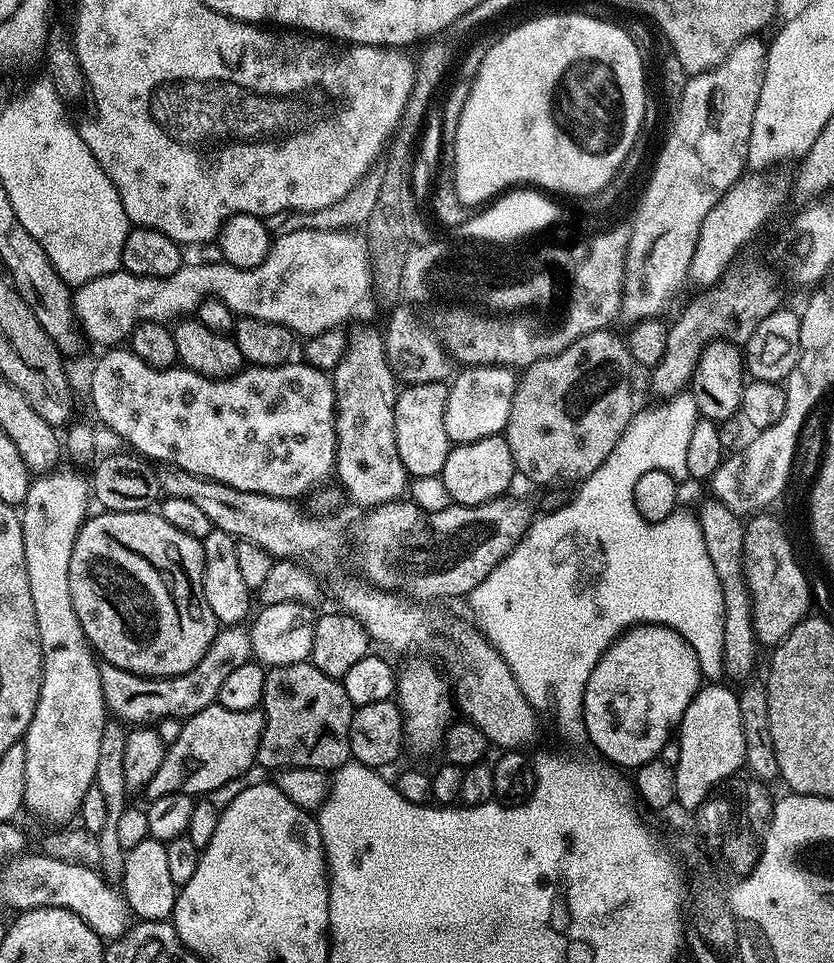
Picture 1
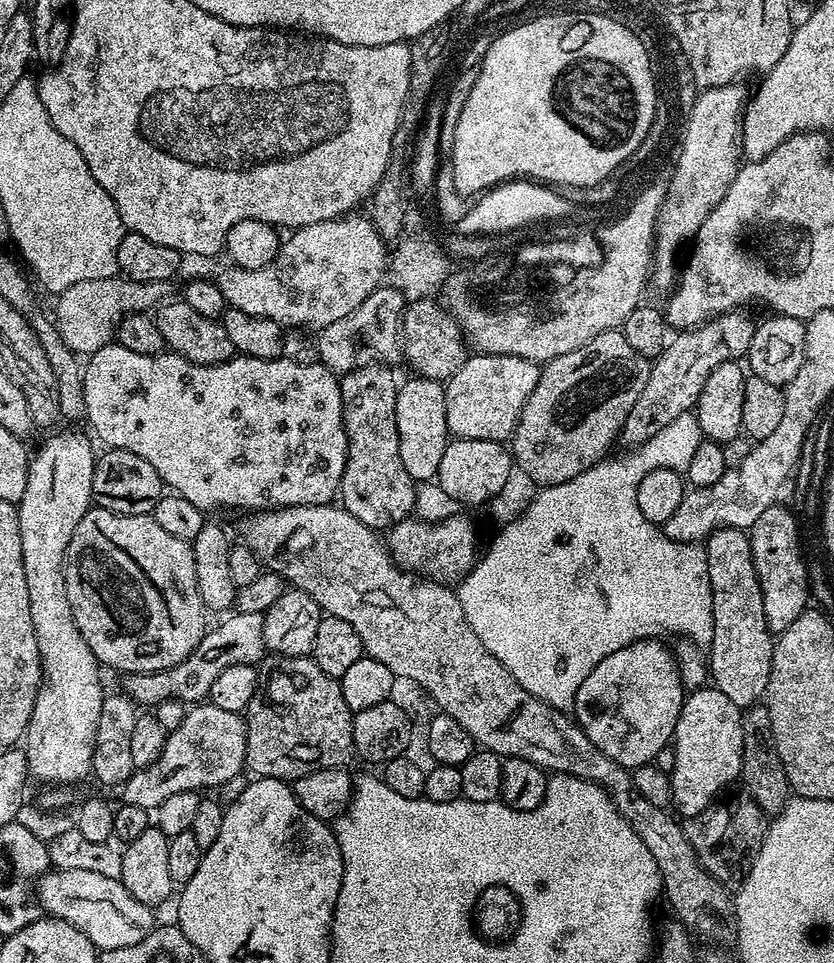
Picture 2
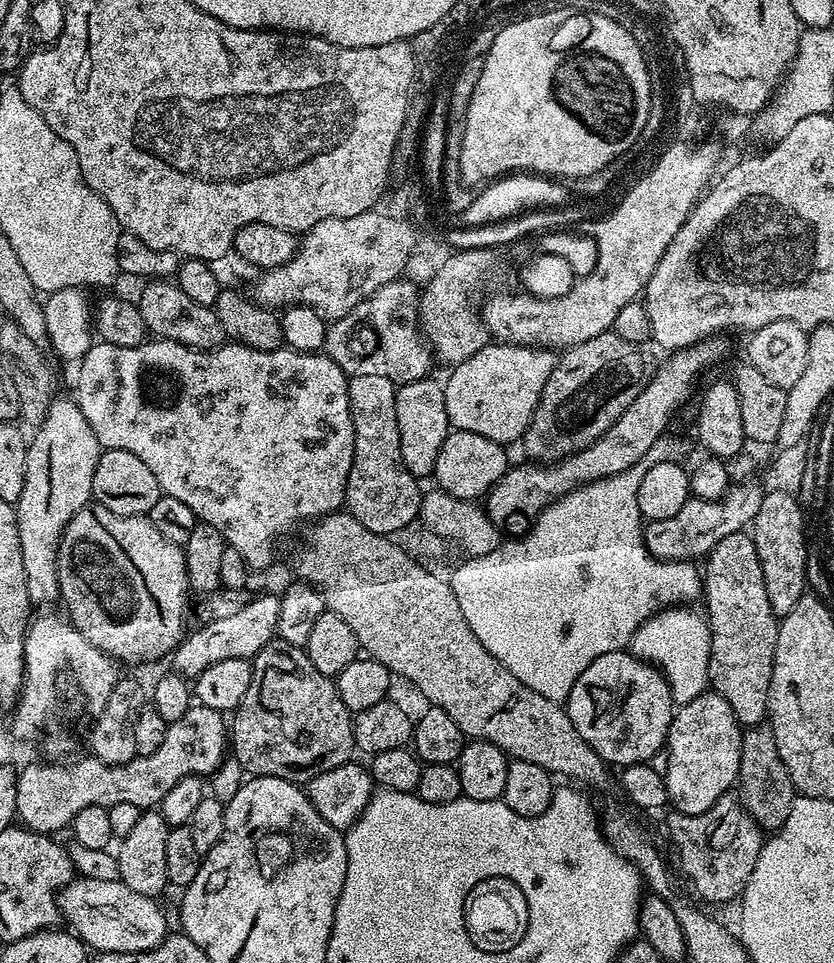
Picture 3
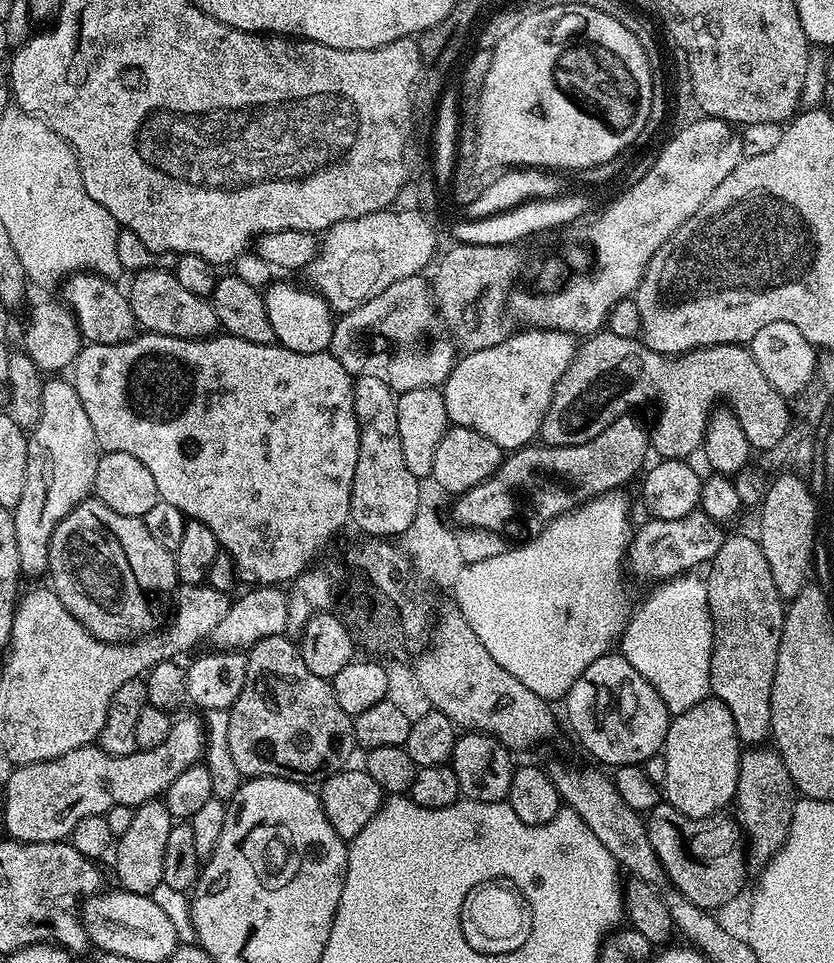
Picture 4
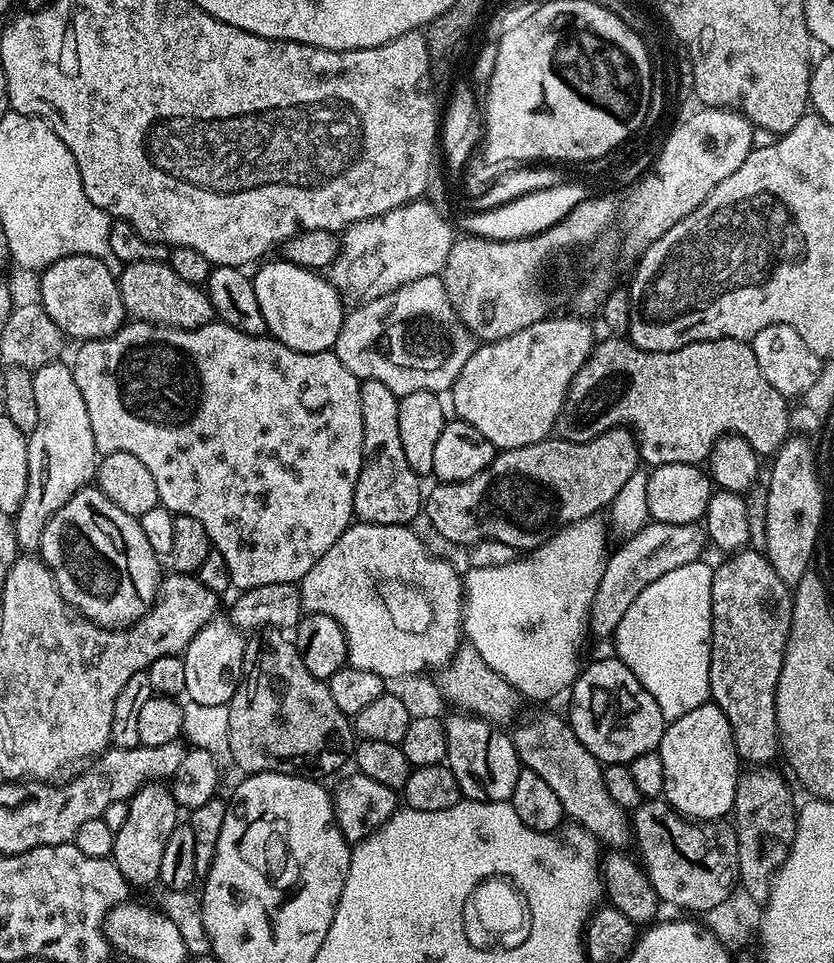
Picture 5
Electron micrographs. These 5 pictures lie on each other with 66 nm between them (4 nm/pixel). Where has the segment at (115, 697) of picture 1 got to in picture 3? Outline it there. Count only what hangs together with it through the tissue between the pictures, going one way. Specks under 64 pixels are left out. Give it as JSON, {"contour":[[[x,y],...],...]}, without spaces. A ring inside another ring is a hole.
{"contour":[[[260,596],[249,599],[242,610],[230,614],[227,618],[218,618],[201,623],[200,629],[189,631],[180,641],[180,647],[174,653],[174,660],[180,663],[178,672],[185,678],[195,678],[216,662],[226,662],[228,658],[251,660],[272,640],[277,639],[276,623],[278,622],[280,596]]]}

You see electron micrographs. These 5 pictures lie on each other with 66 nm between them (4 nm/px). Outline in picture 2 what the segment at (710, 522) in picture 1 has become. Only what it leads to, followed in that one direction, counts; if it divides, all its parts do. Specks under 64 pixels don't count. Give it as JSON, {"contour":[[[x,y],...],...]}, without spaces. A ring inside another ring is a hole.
{"contour":[[[715,528],[706,541],[708,554],[708,573],[710,574],[710,590],[712,591],[712,642],[706,648],[706,663],[711,683],[734,706],[740,709],[751,708],[765,699],[772,669],[772,646],[774,634],[766,626],[766,614],[762,610],[762,586],[758,582],[758,574],[752,561],[750,535],[742,528]]]}

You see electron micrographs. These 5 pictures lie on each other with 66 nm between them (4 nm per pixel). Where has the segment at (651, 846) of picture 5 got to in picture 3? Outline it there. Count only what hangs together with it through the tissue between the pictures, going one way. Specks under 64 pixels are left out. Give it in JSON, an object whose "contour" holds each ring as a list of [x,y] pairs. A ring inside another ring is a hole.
{"contour":[[[733,802],[728,813],[720,811],[707,813],[706,820],[704,816],[683,816],[675,810],[667,813],[668,840],[676,851],[676,864],[681,874],[692,883],[693,890],[705,900],[705,905],[724,906],[743,896],[746,882],[758,862],[762,843],[762,829],[739,803]],[[707,820],[716,831],[712,840],[704,840],[704,822]]]}

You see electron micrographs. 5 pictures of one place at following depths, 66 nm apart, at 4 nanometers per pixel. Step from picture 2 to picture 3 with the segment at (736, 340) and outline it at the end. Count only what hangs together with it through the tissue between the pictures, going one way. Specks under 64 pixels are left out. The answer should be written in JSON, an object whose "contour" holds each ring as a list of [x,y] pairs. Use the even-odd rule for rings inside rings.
{"contour":[[[727,335],[710,336],[708,339],[691,344],[689,348],[678,348],[660,369],[653,371],[648,378],[648,385],[622,410],[618,422],[606,430],[586,450],[576,452],[565,460],[553,460],[551,464],[539,462],[523,462],[509,467],[508,473],[492,487],[486,497],[488,517],[495,522],[501,533],[512,538],[527,534],[544,509],[549,508],[555,500],[602,478],[610,478],[614,474],[622,474],[622,470],[630,470],[639,460],[643,459],[646,450],[660,443],[661,436],[669,431],[668,423],[672,415],[687,402],[696,388],[696,379],[700,372],[720,364],[728,356]]]}

